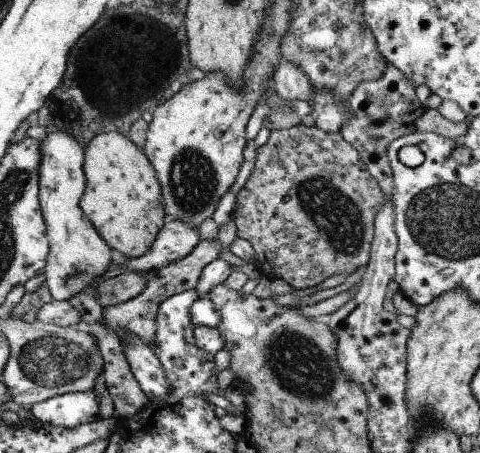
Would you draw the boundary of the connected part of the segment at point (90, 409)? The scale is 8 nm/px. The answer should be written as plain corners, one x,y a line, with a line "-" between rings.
92,388
88,392
84,390
52,396
48,400
32,405
30,410
40,422
74,428
98,420
99,408
100,404

